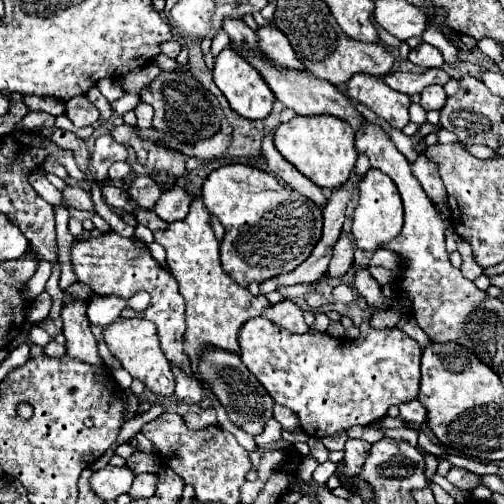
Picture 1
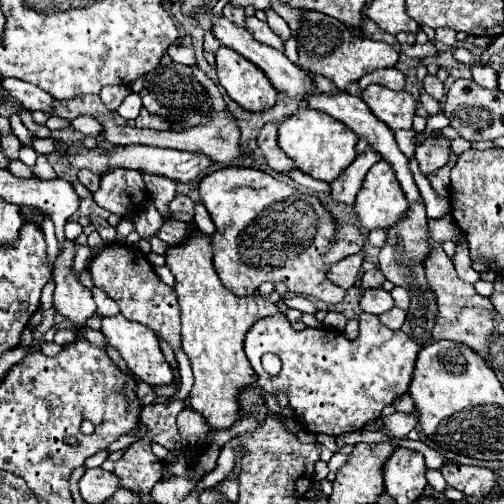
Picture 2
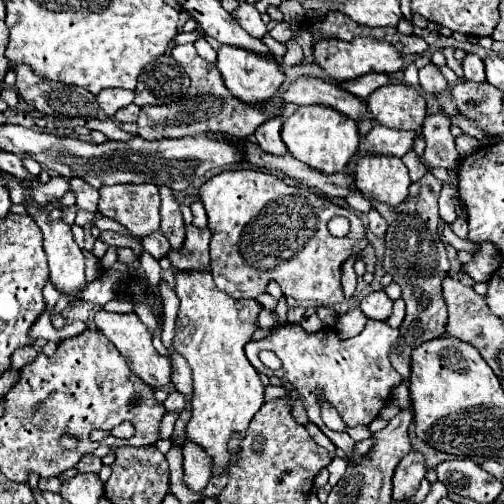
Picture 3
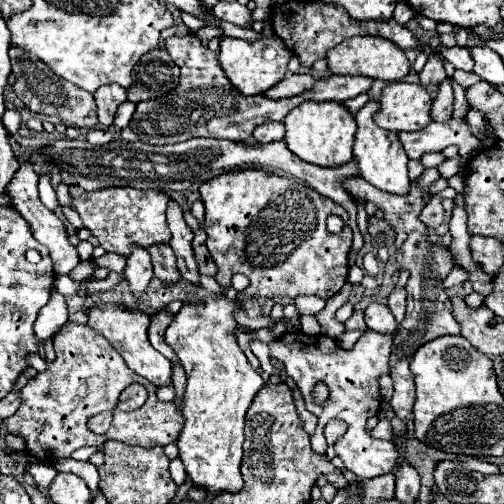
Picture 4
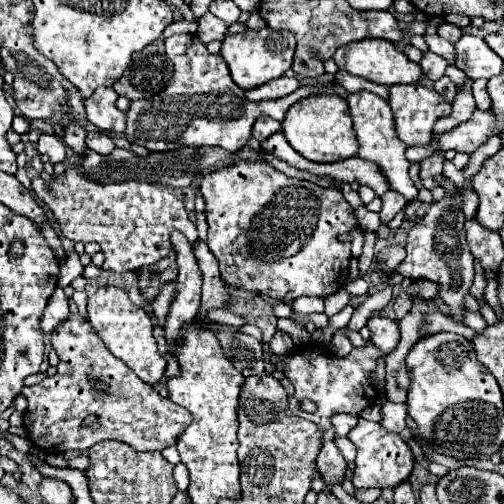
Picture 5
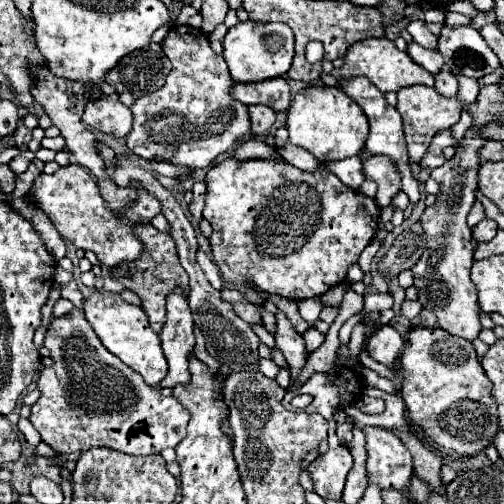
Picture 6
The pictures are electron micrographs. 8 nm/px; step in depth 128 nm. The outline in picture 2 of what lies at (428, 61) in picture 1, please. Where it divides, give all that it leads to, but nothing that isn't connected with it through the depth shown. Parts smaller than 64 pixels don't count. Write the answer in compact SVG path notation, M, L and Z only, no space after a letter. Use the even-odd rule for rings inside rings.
M426 42L426 44L400 44L400 52L406 54L408 58L418 58L418 60L424 60L424 58L434 58L436 56L436 46L432 42Z

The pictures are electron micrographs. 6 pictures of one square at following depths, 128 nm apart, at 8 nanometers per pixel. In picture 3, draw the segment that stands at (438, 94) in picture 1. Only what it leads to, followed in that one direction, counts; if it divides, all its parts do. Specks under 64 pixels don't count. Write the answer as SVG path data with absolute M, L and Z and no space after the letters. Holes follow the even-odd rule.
M428 64L428 66L420 68L418 76L420 76L420 86L422 86L424 92L440 94L440 92L444 92L446 86L448 86L448 82L446 82L446 78L442 76L440 68L434 66L434 64Z

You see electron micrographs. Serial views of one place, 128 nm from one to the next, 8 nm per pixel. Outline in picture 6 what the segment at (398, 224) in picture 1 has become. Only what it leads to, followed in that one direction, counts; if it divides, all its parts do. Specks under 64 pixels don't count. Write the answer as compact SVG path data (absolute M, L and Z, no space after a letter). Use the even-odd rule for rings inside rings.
M356 76L356 78L340 78L340 88L364 110L364 114L368 116L368 122L370 122L370 134L366 138L366 150L372 152L372 154L386 154L390 156L398 170L402 172L402 192L406 192L410 196L410 202L416 204L418 198L420 198L420 192L418 192L418 182L412 178L412 172L410 172L410 160L408 160L408 154L406 154L406 142L404 142L404 130L402 130L402 116L396 108L392 108L384 94L366 78L366 76Z

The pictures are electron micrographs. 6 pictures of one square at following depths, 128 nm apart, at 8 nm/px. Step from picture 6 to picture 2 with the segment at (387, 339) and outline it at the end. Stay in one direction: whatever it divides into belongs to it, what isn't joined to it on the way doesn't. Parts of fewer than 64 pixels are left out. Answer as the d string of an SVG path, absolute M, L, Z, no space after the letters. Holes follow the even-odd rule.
M368 288L362 298L360 298L360 308L368 314L384 314L394 306L394 300L390 296L390 292L386 292L384 288Z

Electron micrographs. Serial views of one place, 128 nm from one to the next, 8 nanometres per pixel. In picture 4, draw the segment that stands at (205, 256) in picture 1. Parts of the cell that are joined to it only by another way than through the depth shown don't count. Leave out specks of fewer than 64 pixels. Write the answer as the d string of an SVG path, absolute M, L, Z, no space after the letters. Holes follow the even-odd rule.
M220 296L216 300L208 298L206 304L188 304L174 316L172 324L166 330L166 344L176 352L186 372L186 390L182 396L182 414L186 416L184 430L180 432L176 446L180 450L180 460L186 466L186 472L192 480L192 486L206 490L206 494L222 494L222 492L240 492L242 476L240 476L240 460L242 460L242 442L244 442L244 416L248 406L252 404L256 392L264 386L260 374L250 366L246 354L240 350L236 336L232 330L236 328L234 310L240 306L238 300L228 300Z

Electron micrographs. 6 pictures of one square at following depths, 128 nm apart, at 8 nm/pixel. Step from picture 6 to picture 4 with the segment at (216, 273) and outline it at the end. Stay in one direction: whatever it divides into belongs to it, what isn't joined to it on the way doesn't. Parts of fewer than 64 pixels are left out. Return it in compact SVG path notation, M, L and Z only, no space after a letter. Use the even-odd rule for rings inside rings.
M72 186L72 208L80 214L84 228L98 238L100 246L106 252L130 256L134 246L148 250L154 244L170 242L170 228L166 224L166 208L170 196L156 190L138 190L138 188L104 188L96 192L84 192L82 188Z

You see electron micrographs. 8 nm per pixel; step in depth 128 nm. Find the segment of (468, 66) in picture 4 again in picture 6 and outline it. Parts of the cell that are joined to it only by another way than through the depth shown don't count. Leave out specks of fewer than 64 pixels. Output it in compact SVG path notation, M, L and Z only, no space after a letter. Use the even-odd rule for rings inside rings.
M410 20L406 30L412 34L414 42L418 42L420 46L424 48L430 48L430 50L436 50L438 46L438 36L434 36L428 28L426 28L426 22L424 20Z

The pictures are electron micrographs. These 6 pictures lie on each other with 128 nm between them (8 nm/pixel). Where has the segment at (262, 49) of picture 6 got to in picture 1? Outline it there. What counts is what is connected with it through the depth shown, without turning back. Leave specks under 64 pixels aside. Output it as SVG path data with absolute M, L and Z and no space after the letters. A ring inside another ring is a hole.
M224 48L216 56L214 82L222 90L222 94L228 98L232 110L236 110L240 116L244 116L248 120L262 120L262 118L266 118L270 114L272 104L274 104L272 90L268 88L268 84L260 76L260 72L256 72L256 68L252 68L252 64L248 64L236 50Z

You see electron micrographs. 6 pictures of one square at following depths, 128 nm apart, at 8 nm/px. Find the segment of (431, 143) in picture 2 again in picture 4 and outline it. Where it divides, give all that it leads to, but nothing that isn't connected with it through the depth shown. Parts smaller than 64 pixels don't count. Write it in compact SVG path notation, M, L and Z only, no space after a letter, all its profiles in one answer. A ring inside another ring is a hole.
M446 78L440 86L438 86L438 96L432 104L432 120L436 122L446 122L450 120L452 114L452 106L454 106L454 92L452 92L452 84ZM456 156L456 158L446 160L446 162L438 168L438 172L440 172L440 176L442 176L444 180L448 180L448 178L454 176L454 174L460 174L460 172L462 172L462 158Z

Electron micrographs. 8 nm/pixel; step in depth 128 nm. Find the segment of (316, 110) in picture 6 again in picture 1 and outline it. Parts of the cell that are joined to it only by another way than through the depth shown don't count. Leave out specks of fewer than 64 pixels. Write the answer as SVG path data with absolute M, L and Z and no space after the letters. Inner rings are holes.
M294 116L290 122L284 122L276 128L274 144L288 162L292 162L304 176L308 176L320 188L334 190L342 186L354 172L354 130L348 122L336 116Z

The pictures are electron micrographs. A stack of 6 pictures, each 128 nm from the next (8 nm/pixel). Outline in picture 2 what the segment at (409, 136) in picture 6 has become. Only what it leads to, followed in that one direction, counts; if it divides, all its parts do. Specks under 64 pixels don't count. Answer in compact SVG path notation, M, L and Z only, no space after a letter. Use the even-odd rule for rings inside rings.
M368 86L360 92L360 98L368 104L368 108L390 128L412 128L412 118L416 116L416 100L406 90L390 90L384 86Z

